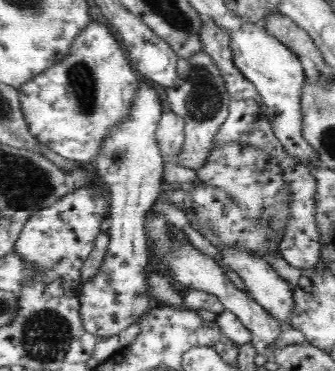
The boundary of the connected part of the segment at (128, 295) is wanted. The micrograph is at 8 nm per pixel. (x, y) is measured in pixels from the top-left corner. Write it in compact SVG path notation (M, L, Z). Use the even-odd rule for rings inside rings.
M142 79L137 85L136 97L127 118L122 120L103 139L99 153L87 166L93 168L100 176L101 181L111 192L111 203L107 216L111 226L107 231L109 246L105 253L100 271L90 277L81 285L78 291L80 301L80 316L84 323L84 330L97 338L110 338L124 333L130 325L138 323L150 311L150 299L148 298L147 270L149 265L149 253L147 250L146 213L160 195L164 158L162 157L158 140L156 139L159 121L161 119L161 96L155 90L155 85Z

